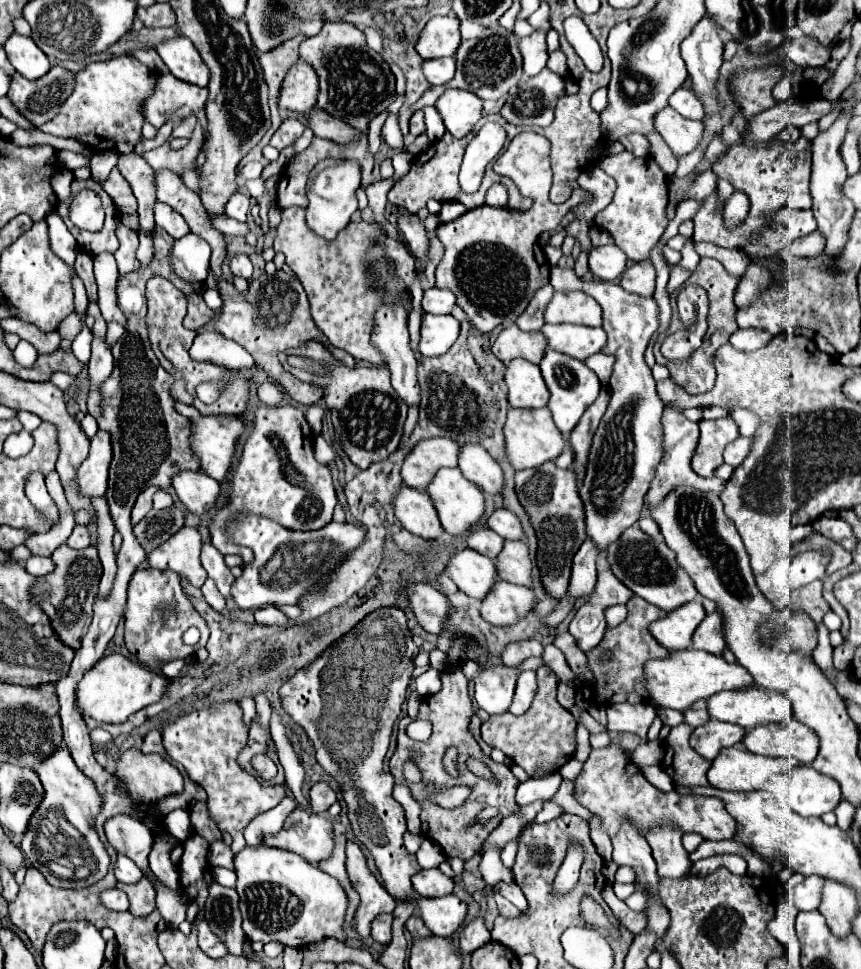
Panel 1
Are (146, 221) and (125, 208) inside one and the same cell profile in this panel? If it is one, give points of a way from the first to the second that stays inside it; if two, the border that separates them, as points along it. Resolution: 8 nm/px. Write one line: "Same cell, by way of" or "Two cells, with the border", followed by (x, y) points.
Two cells, with the border (117, 167), (120, 169), (122, 176), (124, 176), (124, 178), (128, 181), (129, 187), (132, 189), (133, 195), (136, 197), (137, 214)

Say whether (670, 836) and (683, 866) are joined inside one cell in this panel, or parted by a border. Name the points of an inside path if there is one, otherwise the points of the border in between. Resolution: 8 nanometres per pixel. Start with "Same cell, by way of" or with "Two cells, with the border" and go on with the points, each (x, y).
Same cell, by way of (667, 844)

